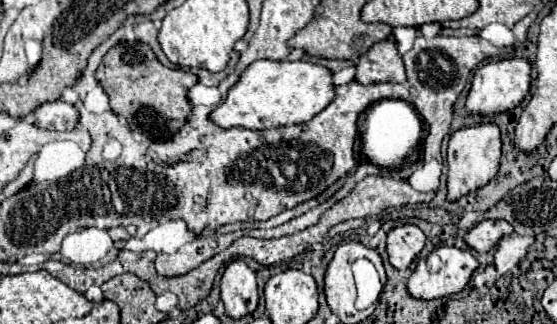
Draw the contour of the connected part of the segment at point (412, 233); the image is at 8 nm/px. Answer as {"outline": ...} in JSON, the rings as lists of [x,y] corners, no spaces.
{"outline":[[[413,224],[397,226],[387,234],[389,262],[397,270],[407,268],[417,258],[417,254],[423,250],[423,246],[425,246],[425,234]]]}

